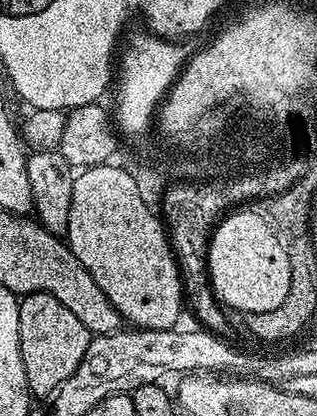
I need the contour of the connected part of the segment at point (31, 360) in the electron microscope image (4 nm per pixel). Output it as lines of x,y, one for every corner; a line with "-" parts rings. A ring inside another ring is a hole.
30,292
19,300
19,349
25,366
27,391
32,397
50,397
81,366
92,332
77,319
77,314
61,306
57,298
44,292

